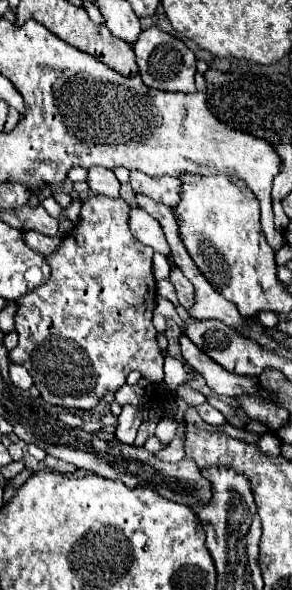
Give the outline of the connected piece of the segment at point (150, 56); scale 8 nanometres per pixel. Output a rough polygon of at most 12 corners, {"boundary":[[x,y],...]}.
{"boundary":[[148,27],[134,43],[140,77],[160,91],[194,93],[196,55]]}

